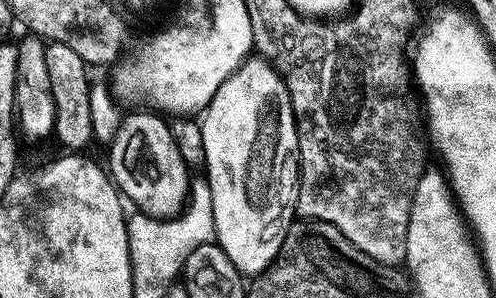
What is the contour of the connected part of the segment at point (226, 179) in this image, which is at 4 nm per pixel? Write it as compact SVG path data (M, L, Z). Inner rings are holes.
M262 56L248 57L217 88L213 100L201 114L203 132L205 177L212 194L212 208L219 210L219 219L213 216L215 226L221 226L221 232L215 232L214 241L229 256L229 260L239 270L240 275L258 276L271 265L277 256L283 241L279 236L249 236L239 240L239 232L223 232L229 224L221 220L221 190L239 192L241 180L237 180L245 166L249 148L277 148L275 158L275 188L277 204L275 208L285 208L287 215L294 219L299 205L299 137L295 127L295 109L291 106L291 97L283 78L272 69L271 63Z

